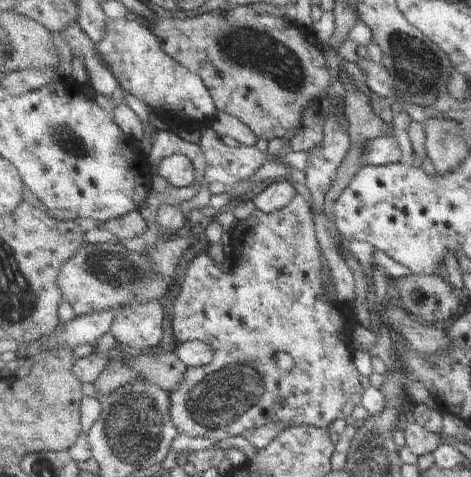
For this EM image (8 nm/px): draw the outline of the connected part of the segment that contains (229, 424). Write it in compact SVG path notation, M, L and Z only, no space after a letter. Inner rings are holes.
M299 193L295 197L295 201L282 211L269 214L257 208L248 219L239 220L236 227L231 231L231 245L234 248L234 256L231 257L233 262L231 273L227 274L221 267L217 267L201 247L187 261L189 269L182 284L182 291L174 303L174 320L171 324L174 327L175 336L181 343L192 340L209 343L215 349L215 360L209 366L191 368L185 377L185 381L183 381L183 385L179 389L171 391L171 393L167 392L173 403L170 410L171 415L175 419L175 425L177 425L180 434L191 435L191 437L209 437L209 439L218 442L231 437L246 437L247 433L257 431L261 427L267 427L267 423L283 423L287 428L311 425L311 427L328 429L327 427L333 421L352 417L355 413L355 407L363 404L365 387L361 385L361 375L359 375L359 369L355 367L355 361L353 361L355 353L351 348L351 333L353 333L355 327L349 328L356 323L347 321L343 311L341 311L342 309L339 309L341 305L336 306L339 301L336 297L335 279L332 277L331 268L327 267L327 258L325 258L319 239L317 239L317 223L315 223L313 210L311 203L307 202L307 199ZM281 351L290 354L295 361L295 368L290 373L283 371L276 361L275 355L281 353Z

